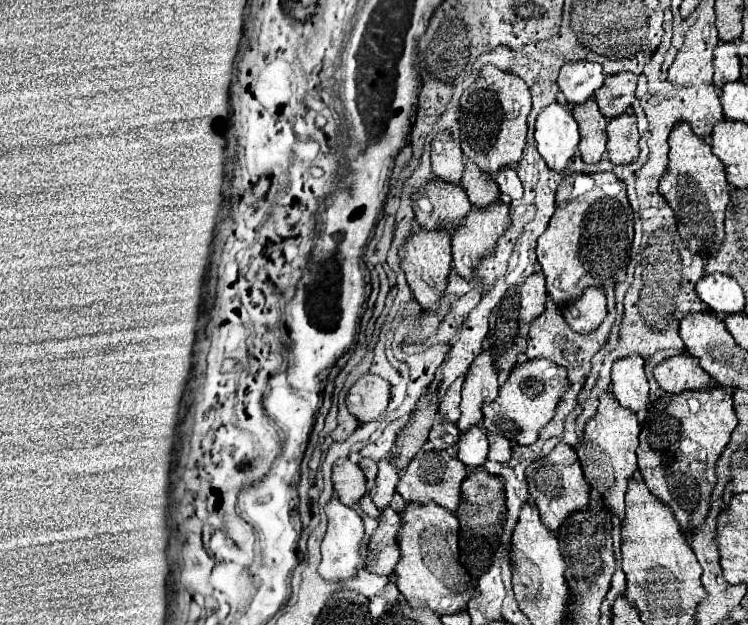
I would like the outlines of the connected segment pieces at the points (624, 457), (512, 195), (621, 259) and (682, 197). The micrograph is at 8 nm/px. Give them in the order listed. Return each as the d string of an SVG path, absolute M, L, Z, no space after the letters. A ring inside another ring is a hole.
M602 392L600 394L600 404L598 404L598 414L586 424L584 430L584 440L576 446L576 454L580 458L584 478L586 482L602 494L606 506L610 502L620 502L624 504L624 494L628 490L628 482L632 480L636 468L638 468L638 458L636 458L636 448L638 448L638 434L640 426L636 416L618 404L614 400L612 392Z
M504 168L502 172L498 172L496 182L500 186L500 192L506 194L510 200L520 200L524 196L522 182L520 182L520 178L518 178L514 168Z
M604 172L604 174L594 174L594 186L586 194L580 194L572 198L572 188L574 188L576 174L570 176L566 174L562 184L558 186L556 192L556 212L546 228L546 232L538 238L538 262L542 266L542 272L546 276L546 290L548 296L554 300L556 306L568 306L574 304L586 288L604 288L604 282L624 282L626 278L626 266L630 262L630 248L634 240L634 216L632 208L626 198L626 184L622 184L614 174Z
M686 122L676 124L670 138L670 164L660 180L660 194L676 214L676 228L686 246L704 258L716 254L724 242L724 216L730 202L726 172L712 154L710 144L700 140Z

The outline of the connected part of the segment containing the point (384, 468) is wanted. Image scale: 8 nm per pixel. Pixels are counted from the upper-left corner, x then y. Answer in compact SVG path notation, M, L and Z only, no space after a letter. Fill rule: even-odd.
M380 460L378 466L380 466L380 470L378 470L378 476L376 476L376 484L370 490L370 498L374 500L376 508L382 512L392 502L392 496L396 492L396 484L398 484L400 474L388 460Z

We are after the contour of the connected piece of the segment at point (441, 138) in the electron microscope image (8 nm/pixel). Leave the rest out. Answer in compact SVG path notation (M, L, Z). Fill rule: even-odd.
M438 134L432 140L432 174L434 178L446 180L454 186L460 186L464 174L464 160L460 146L452 140L450 134Z

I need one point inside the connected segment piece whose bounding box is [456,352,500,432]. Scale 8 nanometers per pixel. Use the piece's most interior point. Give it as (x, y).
(481, 385)

